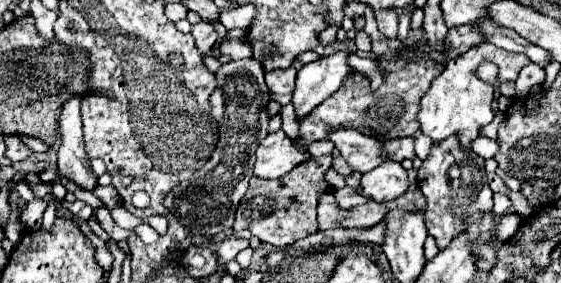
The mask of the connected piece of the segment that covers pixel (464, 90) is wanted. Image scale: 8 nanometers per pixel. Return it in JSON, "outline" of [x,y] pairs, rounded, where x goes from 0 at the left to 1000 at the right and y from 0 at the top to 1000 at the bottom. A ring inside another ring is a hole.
{"outline":[[[854,155],[854,163],[843,163],[840,177],[832,177],[829,191],[800,212],[793,247],[772,283],[765,325],[750,346],[750,389],[743,403],[754,473],[768,481],[772,502],[797,488],[800,473],[818,473],[822,509],[829,523],[836,523],[840,502],[854,481],[854,452],[879,424],[882,403],[875,389],[875,353],[882,332],[882,304],[861,290],[850,269],[850,240],[857,219],[886,226],[886,240],[889,240],[886,297],[897,297],[904,283],[922,283],[929,240],[943,226],[943,205],[936,191],[904,184],[879,155]]]}

